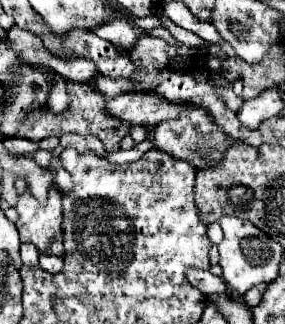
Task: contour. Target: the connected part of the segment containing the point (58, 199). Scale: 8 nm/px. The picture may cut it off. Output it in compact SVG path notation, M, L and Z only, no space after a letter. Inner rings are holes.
M52 188L46 206L42 206L30 190L18 196L16 212L20 214L16 228L20 232L20 242L30 242L40 254L62 256L62 190Z

